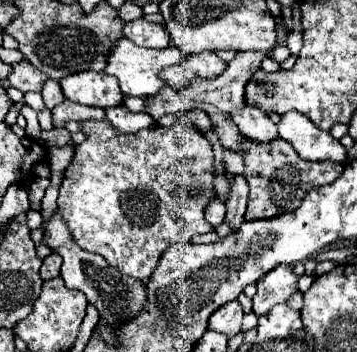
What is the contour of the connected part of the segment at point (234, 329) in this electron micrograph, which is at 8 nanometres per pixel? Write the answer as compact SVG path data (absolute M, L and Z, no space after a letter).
M231 300L229 304L223 304L217 312L213 312L213 316L209 318L209 330L235 336L241 332L241 318L243 318L241 304L237 300Z

